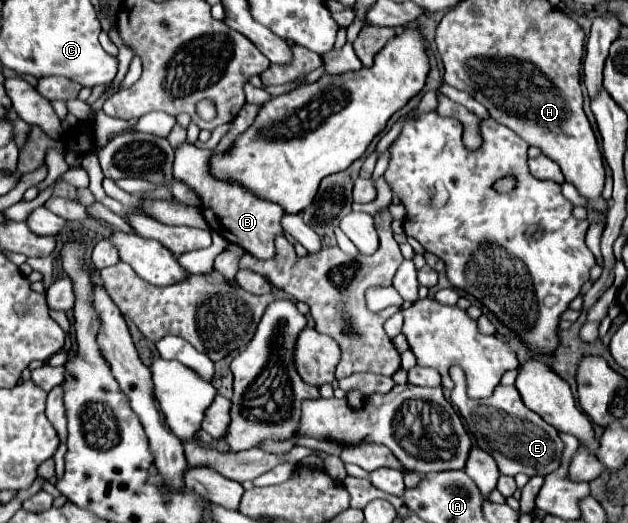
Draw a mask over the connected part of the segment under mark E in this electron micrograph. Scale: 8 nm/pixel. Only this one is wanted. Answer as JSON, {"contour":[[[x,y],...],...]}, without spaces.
{"contour":[[[454,365],[449,372],[454,382],[453,392],[451,392],[453,404],[459,408],[461,416],[465,418],[477,446],[493,456],[501,474],[547,476],[561,466],[561,454],[565,444],[561,442],[557,430],[523,404],[515,386],[499,384],[491,398],[473,400],[467,396],[466,378],[462,369]]]}

